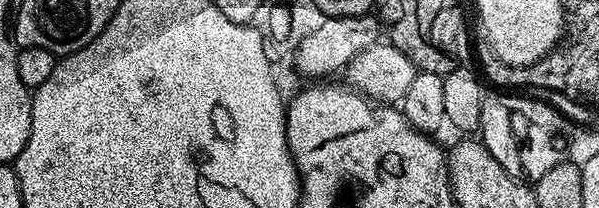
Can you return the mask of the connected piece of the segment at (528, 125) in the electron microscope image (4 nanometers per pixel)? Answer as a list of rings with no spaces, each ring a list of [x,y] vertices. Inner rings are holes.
[[[511,91],[484,96],[478,132],[483,146],[519,181],[534,183],[545,171],[557,167],[568,156],[567,121],[551,105],[531,97],[514,97]]]

